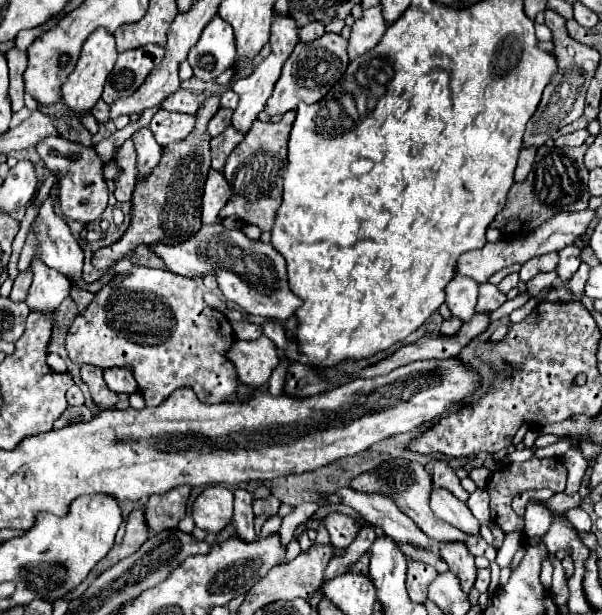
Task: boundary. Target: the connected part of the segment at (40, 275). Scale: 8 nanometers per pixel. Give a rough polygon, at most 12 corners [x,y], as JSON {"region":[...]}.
{"region":[[40,262],[26,298],[30,310],[56,310],[70,294],[70,280]]}

